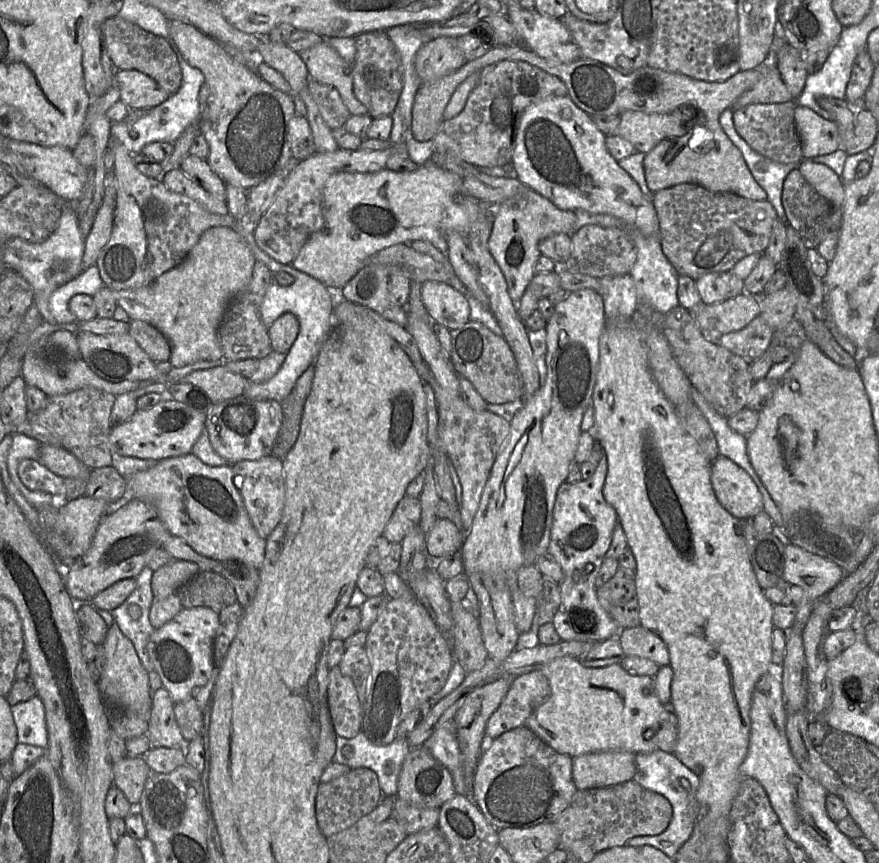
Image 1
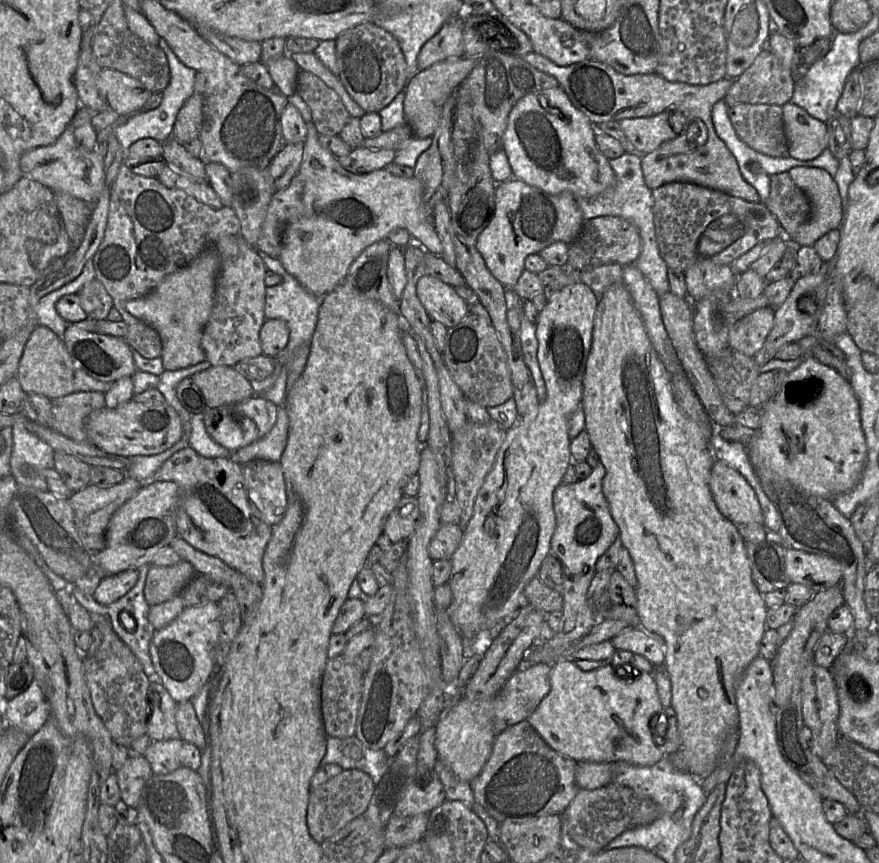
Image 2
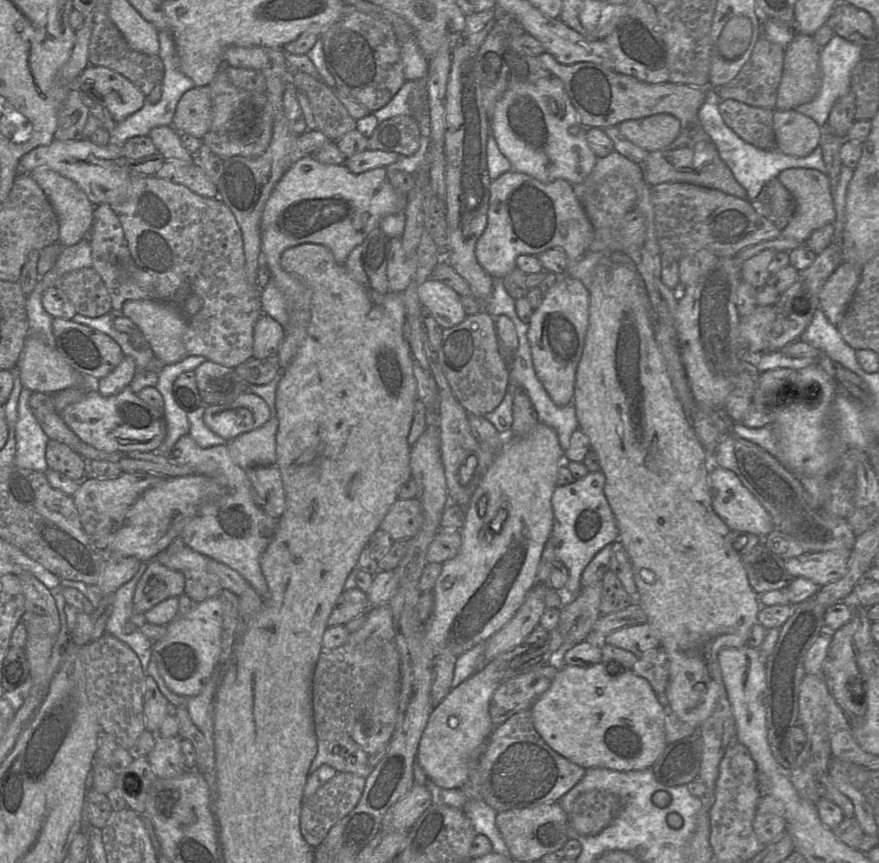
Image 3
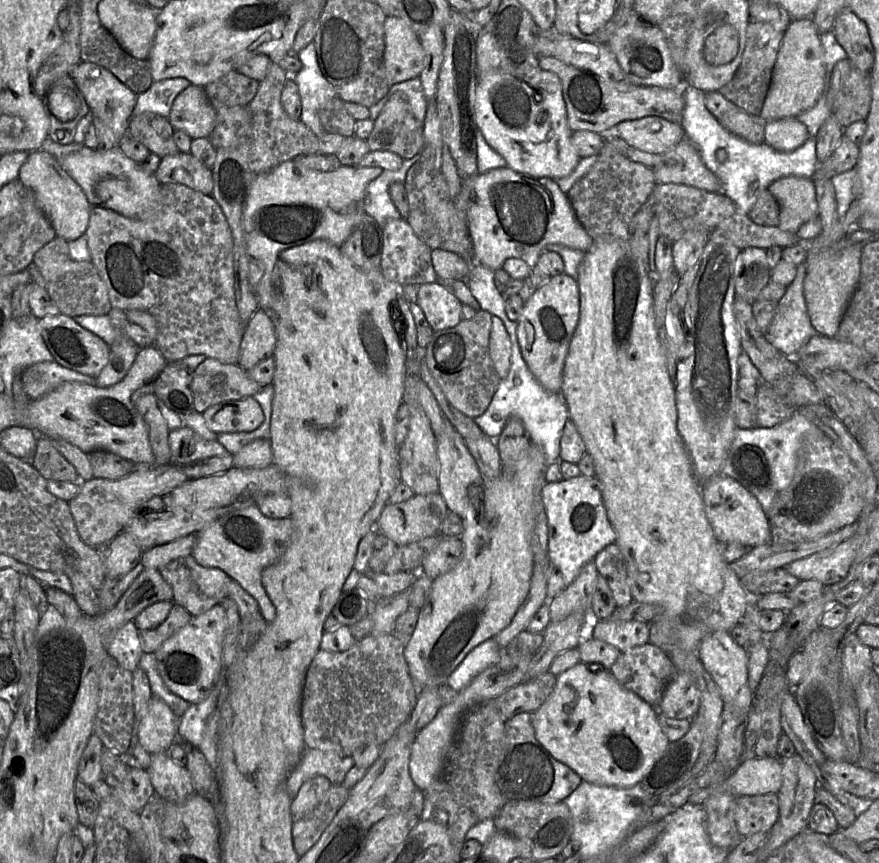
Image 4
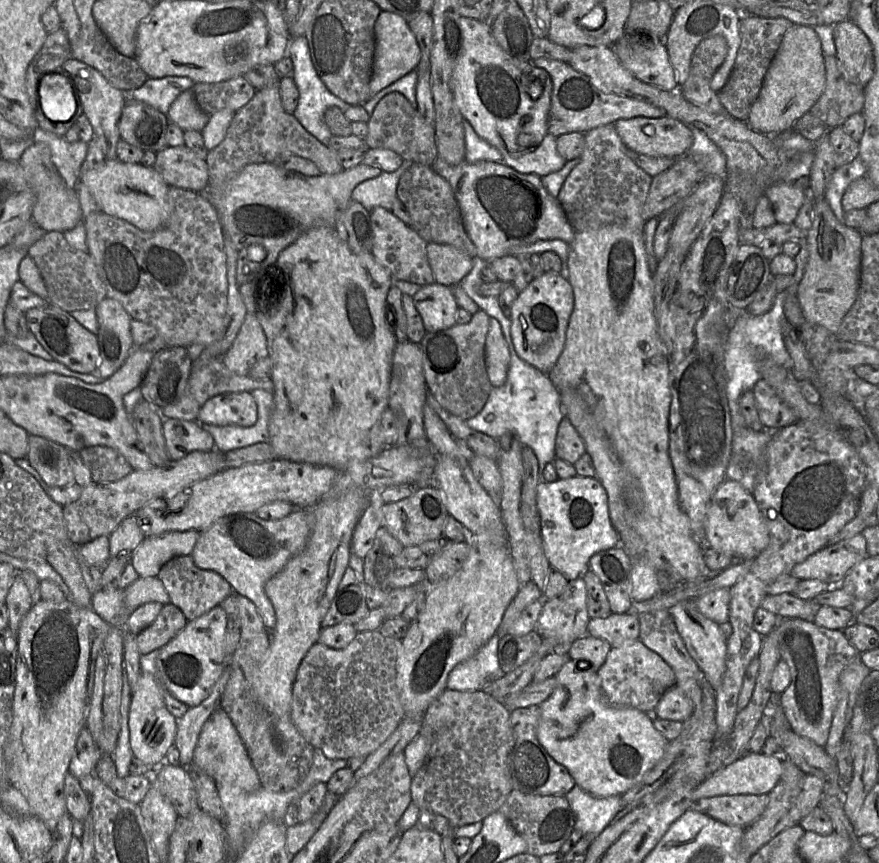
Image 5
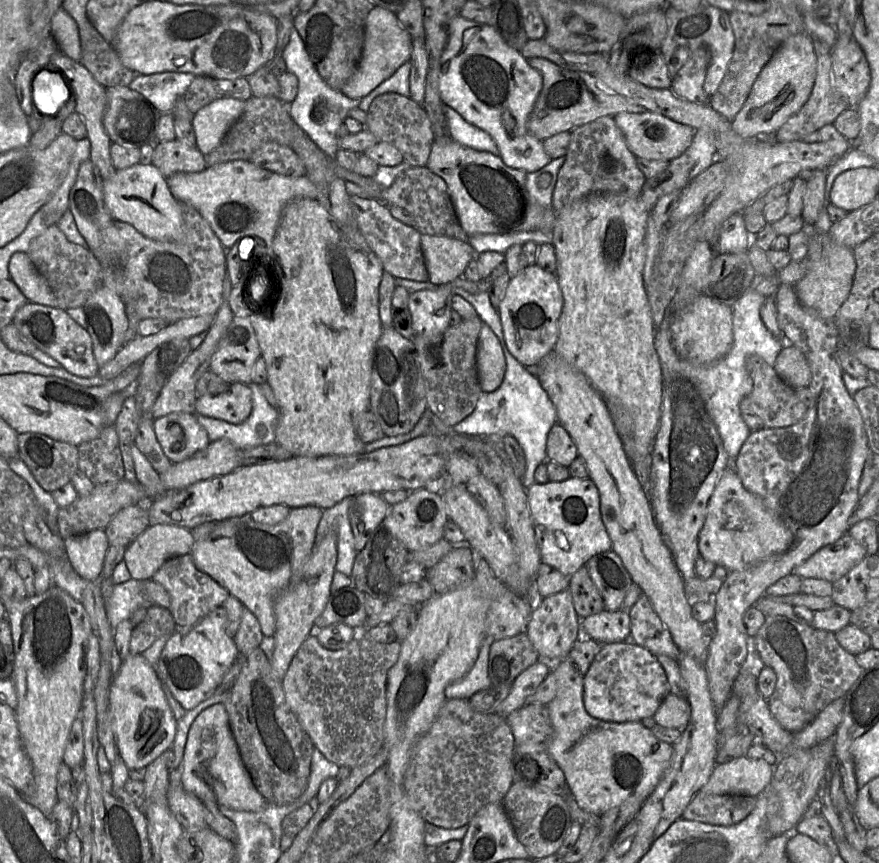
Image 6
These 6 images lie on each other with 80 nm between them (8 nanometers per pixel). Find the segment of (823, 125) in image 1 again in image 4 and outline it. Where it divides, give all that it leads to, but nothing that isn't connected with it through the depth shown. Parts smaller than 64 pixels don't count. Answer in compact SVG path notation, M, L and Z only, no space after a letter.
M797 117L769 121L765 127L765 142L778 151L792 152L809 137L807 127Z

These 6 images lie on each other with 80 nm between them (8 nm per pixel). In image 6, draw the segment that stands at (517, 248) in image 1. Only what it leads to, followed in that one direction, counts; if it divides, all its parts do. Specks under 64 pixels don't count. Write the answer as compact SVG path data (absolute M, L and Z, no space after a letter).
M450 136L436 137L426 167L445 181L460 226L467 235L515 234L535 229L551 230L556 211L553 208L544 209L529 195L525 187L526 171L506 166L499 156L462 146Z

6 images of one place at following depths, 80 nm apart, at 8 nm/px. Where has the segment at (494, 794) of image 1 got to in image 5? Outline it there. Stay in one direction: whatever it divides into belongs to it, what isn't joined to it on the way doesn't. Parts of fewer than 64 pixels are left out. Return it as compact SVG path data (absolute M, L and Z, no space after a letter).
M538 705L517 708L510 712L510 724L514 734L514 746L509 757L512 788L534 795L566 795L576 786L576 782L567 768L556 762L540 744L537 738L540 716Z

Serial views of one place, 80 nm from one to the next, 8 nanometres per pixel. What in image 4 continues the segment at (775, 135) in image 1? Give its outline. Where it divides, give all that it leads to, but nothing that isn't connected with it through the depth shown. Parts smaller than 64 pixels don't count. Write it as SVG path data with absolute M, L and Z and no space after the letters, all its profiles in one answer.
M705 92L705 105L717 120L735 136L751 144L765 142L767 121L751 115L724 98L719 92Z

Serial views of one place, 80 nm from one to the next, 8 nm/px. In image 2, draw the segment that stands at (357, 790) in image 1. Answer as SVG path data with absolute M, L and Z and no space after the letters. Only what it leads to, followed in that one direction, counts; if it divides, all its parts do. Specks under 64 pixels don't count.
M357 769L343 770L317 789L310 792L307 826L311 837L319 844L337 833L353 819L362 815L369 805L375 788L372 778Z

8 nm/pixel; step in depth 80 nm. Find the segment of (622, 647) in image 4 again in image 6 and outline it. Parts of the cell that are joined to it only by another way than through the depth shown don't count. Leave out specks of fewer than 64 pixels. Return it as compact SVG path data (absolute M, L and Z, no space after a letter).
M604 609L580 620L585 637L590 637L601 644L622 642L631 637L628 611Z

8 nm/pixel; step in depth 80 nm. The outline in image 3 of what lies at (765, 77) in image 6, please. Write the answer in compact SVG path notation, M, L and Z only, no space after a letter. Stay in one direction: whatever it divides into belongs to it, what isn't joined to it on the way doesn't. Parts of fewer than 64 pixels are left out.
M795 34L784 49L783 72L774 110L796 109L813 100L821 85L819 52L813 36Z

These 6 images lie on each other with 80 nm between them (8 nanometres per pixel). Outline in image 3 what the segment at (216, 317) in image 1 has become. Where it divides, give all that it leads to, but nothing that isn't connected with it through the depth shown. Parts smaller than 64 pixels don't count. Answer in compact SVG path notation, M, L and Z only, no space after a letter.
M128 300L123 304L121 315L129 318L139 328L161 363L175 364L187 356L183 342L187 319L180 308L156 300Z

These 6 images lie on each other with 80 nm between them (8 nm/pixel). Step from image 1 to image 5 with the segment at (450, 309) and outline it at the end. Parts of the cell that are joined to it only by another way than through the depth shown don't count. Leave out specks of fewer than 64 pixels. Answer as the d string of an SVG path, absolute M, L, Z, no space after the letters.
M436 282L424 285L412 299L427 333L442 331L456 325L459 306L451 286Z

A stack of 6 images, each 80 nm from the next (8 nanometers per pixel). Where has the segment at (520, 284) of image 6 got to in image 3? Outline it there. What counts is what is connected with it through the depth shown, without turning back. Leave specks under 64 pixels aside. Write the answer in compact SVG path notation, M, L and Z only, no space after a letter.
M563 275L560 276L552 288L544 294L541 305L534 310L528 323L529 329L527 336L531 347L533 365L537 377L541 381L552 401L558 406L573 404L576 372L582 357L589 325L589 306L590 293L583 282L572 276Z

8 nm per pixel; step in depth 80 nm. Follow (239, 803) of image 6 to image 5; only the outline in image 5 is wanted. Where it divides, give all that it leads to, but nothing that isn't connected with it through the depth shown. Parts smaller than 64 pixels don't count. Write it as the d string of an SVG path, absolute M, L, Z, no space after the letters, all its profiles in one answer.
M222 707L216 709L204 723L189 769L192 772L195 769L208 774L214 779L217 787L220 784L229 784L244 792L255 792L261 788L258 774L252 765L245 745L229 715Z

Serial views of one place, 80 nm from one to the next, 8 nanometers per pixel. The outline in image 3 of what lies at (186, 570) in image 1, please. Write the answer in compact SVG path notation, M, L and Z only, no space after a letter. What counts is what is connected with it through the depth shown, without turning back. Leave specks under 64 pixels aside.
M151 560L135 588L134 612L144 614L167 599L179 598L184 594L184 589L185 577L181 572Z

